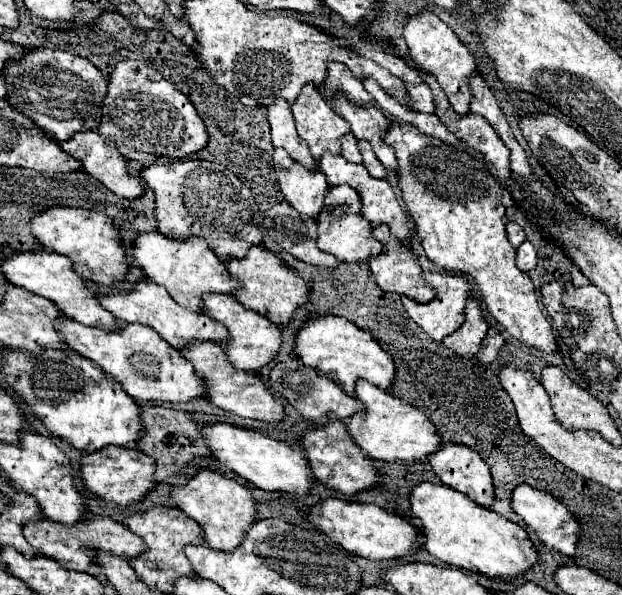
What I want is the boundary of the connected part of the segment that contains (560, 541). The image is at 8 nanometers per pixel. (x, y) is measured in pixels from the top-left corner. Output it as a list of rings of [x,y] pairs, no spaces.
[[[526,484],[518,486],[512,492],[512,508],[514,512],[526,522],[526,526],[548,546],[548,548],[556,548],[566,556],[574,556],[576,544],[580,540],[580,524],[574,518],[574,514],[562,504],[558,502],[554,496],[550,496],[548,492],[530,488]]]

